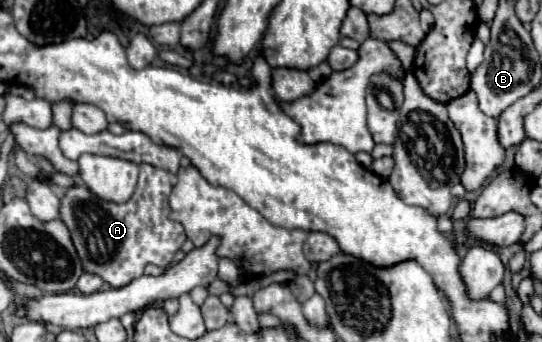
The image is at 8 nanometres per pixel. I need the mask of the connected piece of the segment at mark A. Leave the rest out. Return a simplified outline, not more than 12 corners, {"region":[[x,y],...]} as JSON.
{"region":[[144,163],[126,203],[86,185],[60,199],[84,271],[112,287],[186,241],[176,175]]}

